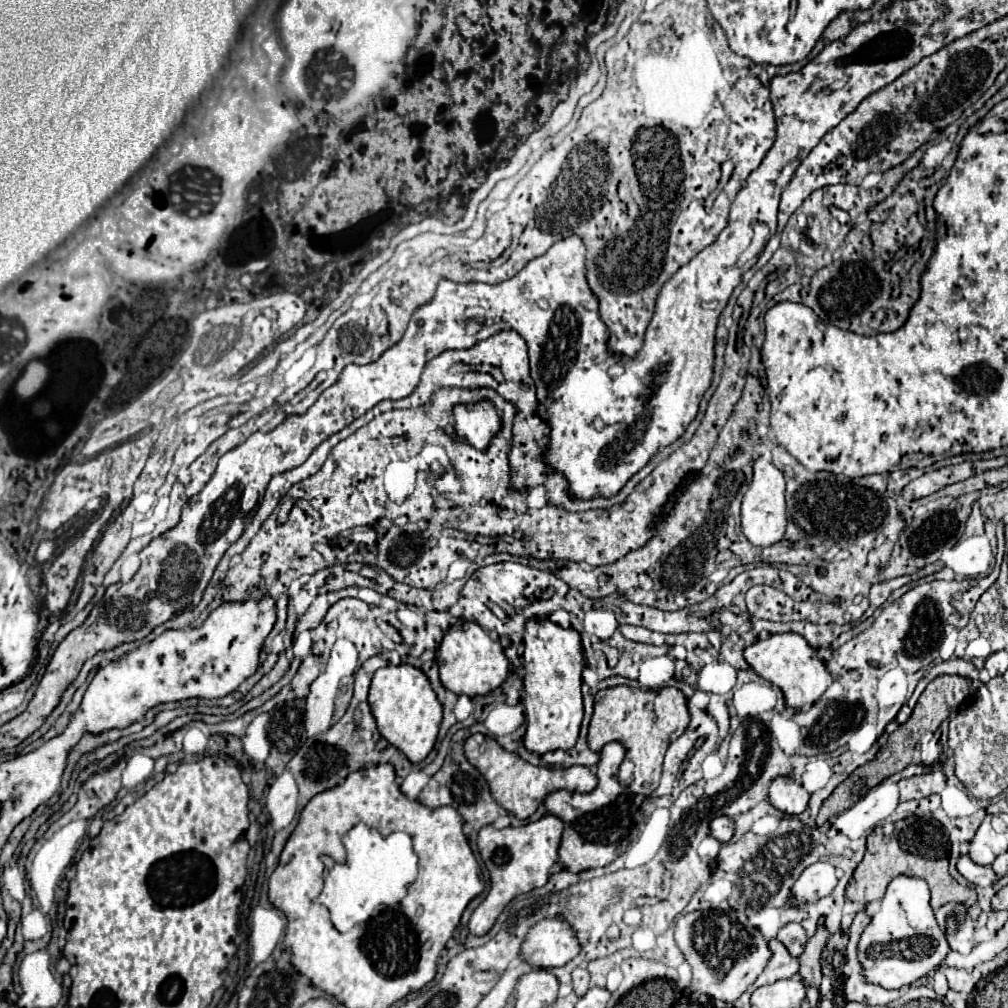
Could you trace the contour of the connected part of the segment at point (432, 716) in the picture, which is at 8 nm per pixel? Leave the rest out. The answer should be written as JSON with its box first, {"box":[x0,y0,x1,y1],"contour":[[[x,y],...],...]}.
{"box":[370,665,442,763],"contour":[[[386,665],[378,669],[370,685],[370,707],[382,737],[400,749],[410,761],[420,763],[434,749],[442,723],[442,705],[428,677],[412,665]]]}

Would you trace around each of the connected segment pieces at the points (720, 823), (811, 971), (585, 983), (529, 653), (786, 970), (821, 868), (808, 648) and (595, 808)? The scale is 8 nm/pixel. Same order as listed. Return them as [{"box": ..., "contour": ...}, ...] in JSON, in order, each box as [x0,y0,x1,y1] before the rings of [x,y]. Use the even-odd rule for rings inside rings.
[{"box":[710,817,734,843],"contour":[[[716,817],[710,821],[710,835],[720,843],[728,843],[734,835],[734,821],[730,817]]]},{"box":[798,929,828,987],"contour":[[[818,929],[818,933],[814,937],[810,937],[810,941],[806,943],[804,953],[798,957],[800,959],[800,977],[810,987],[820,987],[820,981],[822,981],[820,953],[824,949],[826,937],[828,937],[828,933],[822,933],[822,929]]]},{"box":[572,967,590,997],"contour":[[[576,967],[572,971],[572,985],[574,985],[574,993],[578,997],[582,997],[588,991],[588,987],[590,987],[590,975],[588,975],[588,971]]]},{"box":[524,619,584,755],"contour":[[[530,619],[524,631],[524,717],[526,717],[526,735],[524,747],[532,753],[544,755],[548,751],[568,751],[574,747],[582,723],[583,697],[580,685],[583,684],[582,671],[584,669],[584,653],[582,653],[582,639],[580,633],[570,629],[562,629],[560,625],[552,623],[550,619]]]},{"box":[754,939,798,987],"contour":[[[770,939],[770,949],[772,949],[770,965],[764,969],[764,973],[754,983],[756,987],[768,985],[768,983],[774,983],[774,981],[780,981],[780,979],[790,979],[798,973],[798,959],[792,957],[780,941]]]},{"box":[794,863,838,905],"contour":[[[814,863],[806,867],[800,875],[800,879],[794,883],[794,903],[804,905],[810,901],[818,901],[826,897],[838,883],[834,865],[830,863]]]},{"box":[744,633,832,709],"contour":[[[778,633],[764,641],[756,641],[744,651],[744,657],[760,677],[780,687],[786,703],[796,709],[816,703],[832,685],[832,675],[828,673],[824,661],[818,659],[816,649],[798,633]]]},{"box":[544,743,632,873],"contour":[[[606,743],[600,751],[600,761],[596,765],[598,785],[592,793],[582,795],[570,791],[554,791],[544,799],[546,811],[564,821],[558,859],[572,873],[610,865],[628,845],[632,829],[632,799],[622,799],[626,789],[618,783],[618,767],[624,761],[624,755],[626,749],[622,743]]]}]

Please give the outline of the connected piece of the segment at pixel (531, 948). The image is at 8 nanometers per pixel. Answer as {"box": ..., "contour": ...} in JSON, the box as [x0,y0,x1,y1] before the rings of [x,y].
{"box":[522,917,582,969],"contour":[[[560,917],[542,919],[534,925],[522,943],[522,955],[526,961],[540,969],[562,967],[574,959],[582,949],[572,925]]]}

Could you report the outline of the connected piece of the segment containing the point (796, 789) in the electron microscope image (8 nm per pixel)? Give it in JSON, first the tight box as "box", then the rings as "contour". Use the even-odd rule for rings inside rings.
{"box":[770,777,810,815],"contour":[[[776,777],[770,783],[770,803],[786,813],[786,815],[800,815],[808,805],[810,793],[790,777]]]}

